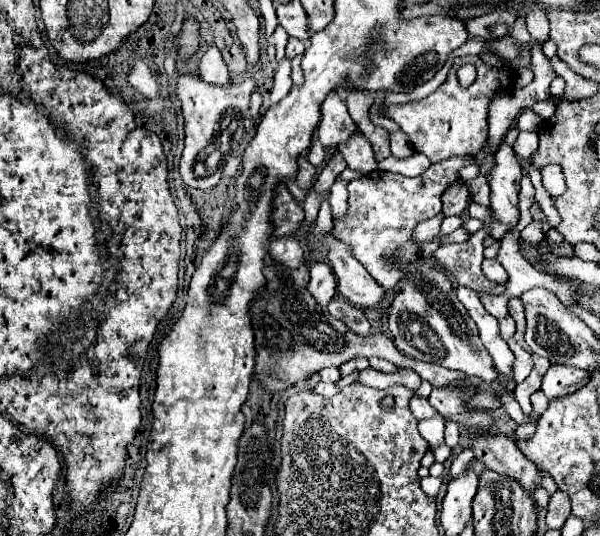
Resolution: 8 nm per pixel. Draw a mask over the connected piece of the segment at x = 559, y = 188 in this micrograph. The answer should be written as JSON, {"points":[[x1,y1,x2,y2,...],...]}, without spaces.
{"points":[[546,165,542,169,542,185,551,196,564,193,567,187,562,177,562,169,558,165]]}

